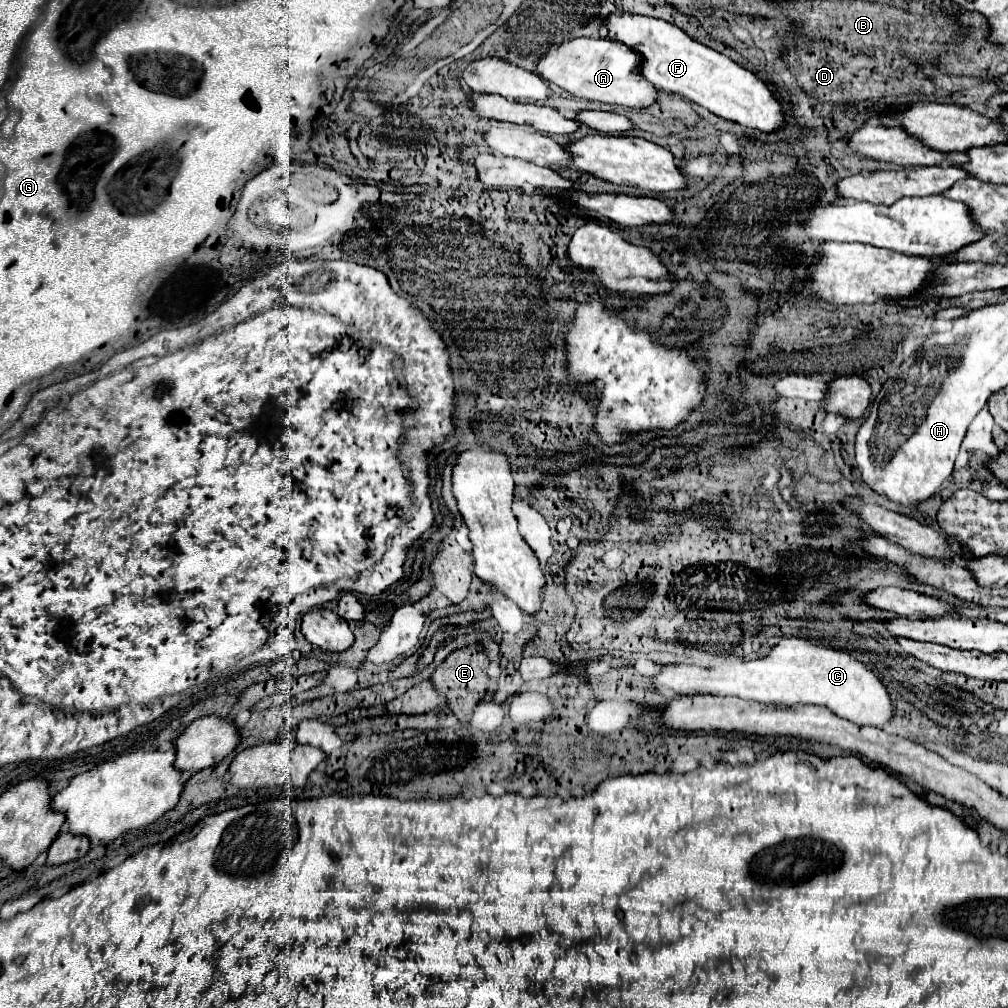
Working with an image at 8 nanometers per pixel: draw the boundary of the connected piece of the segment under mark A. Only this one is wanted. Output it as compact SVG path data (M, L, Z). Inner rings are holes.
M579 37L551 47L539 61L537 71L547 83L589 101L613 103L625 109L645 109L655 105L659 99L659 89L641 75L641 55L611 39Z

